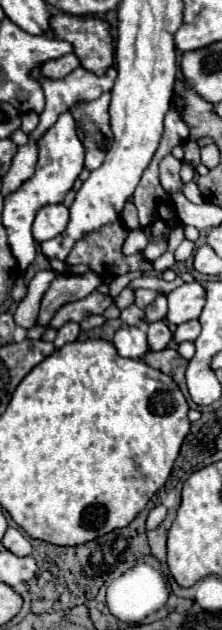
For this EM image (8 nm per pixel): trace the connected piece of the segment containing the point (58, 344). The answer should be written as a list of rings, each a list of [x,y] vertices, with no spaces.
[[[66,323],[62,329],[58,329],[58,337],[54,341],[54,347],[56,349],[62,349],[66,343],[76,341],[78,339],[78,333],[80,333],[78,323]]]

